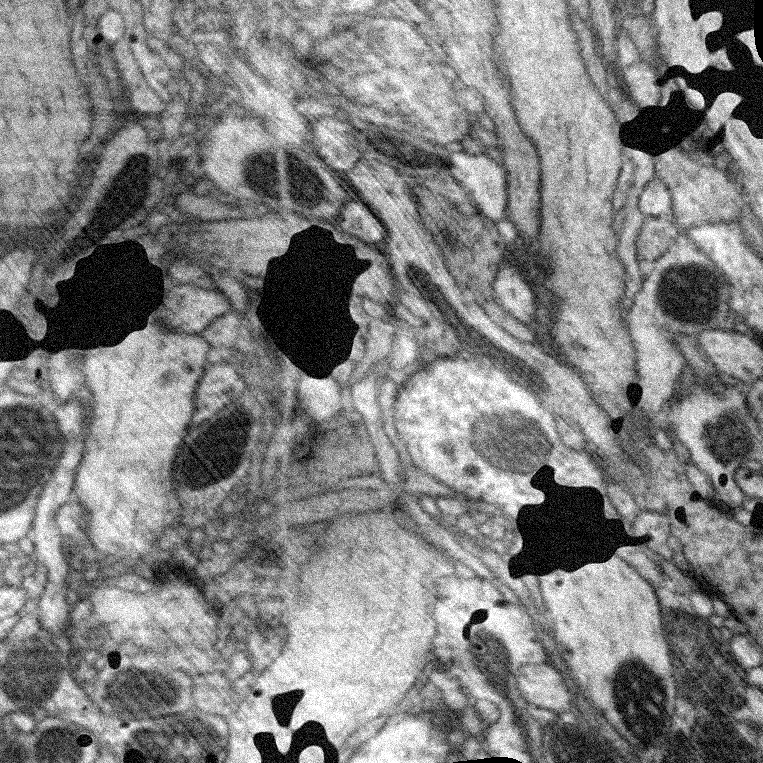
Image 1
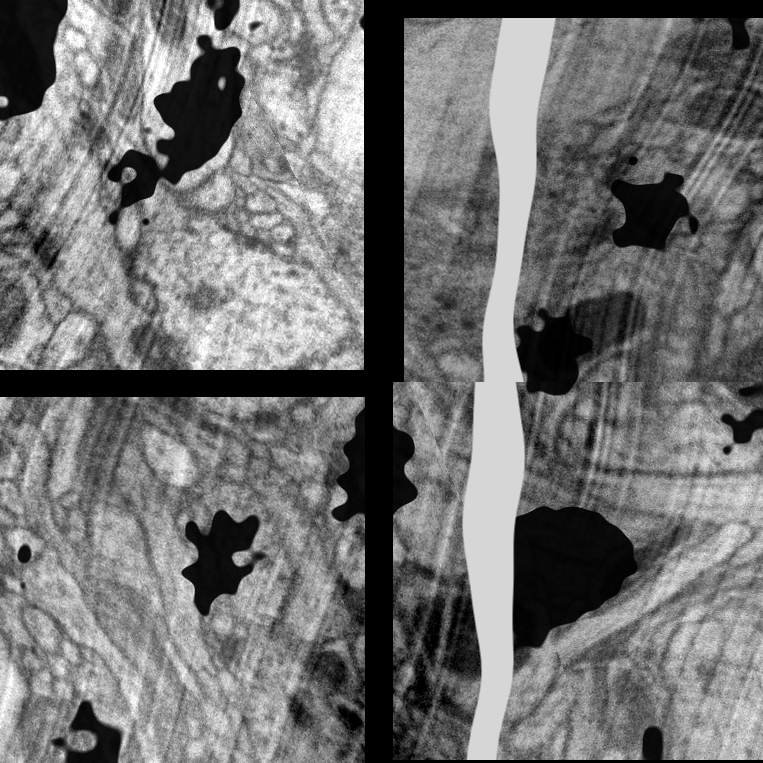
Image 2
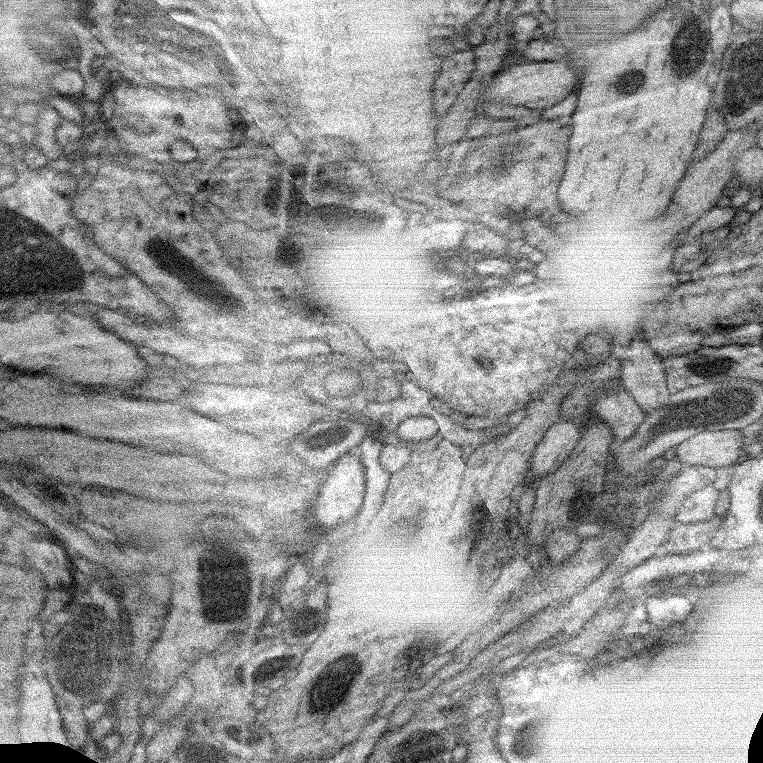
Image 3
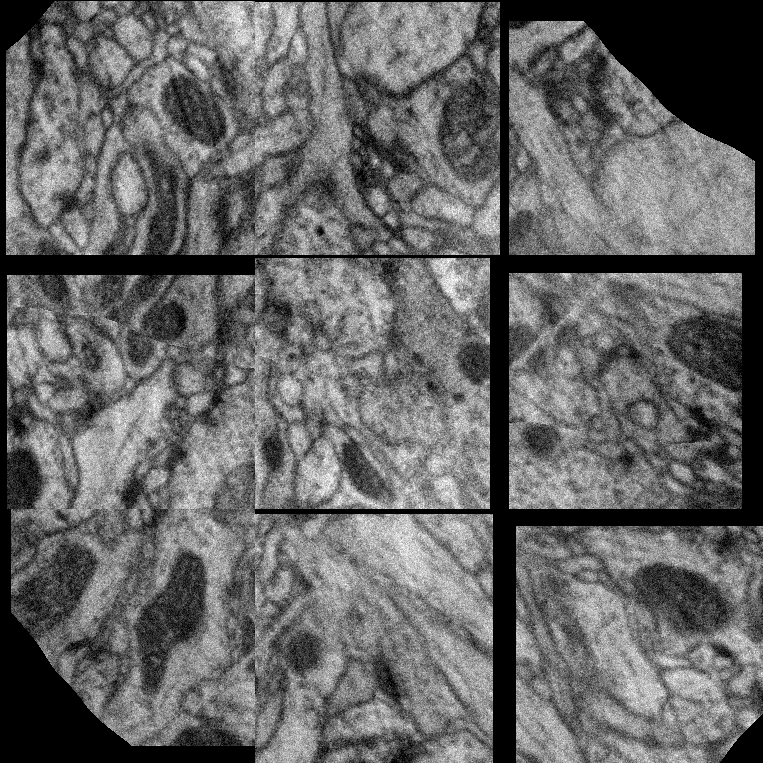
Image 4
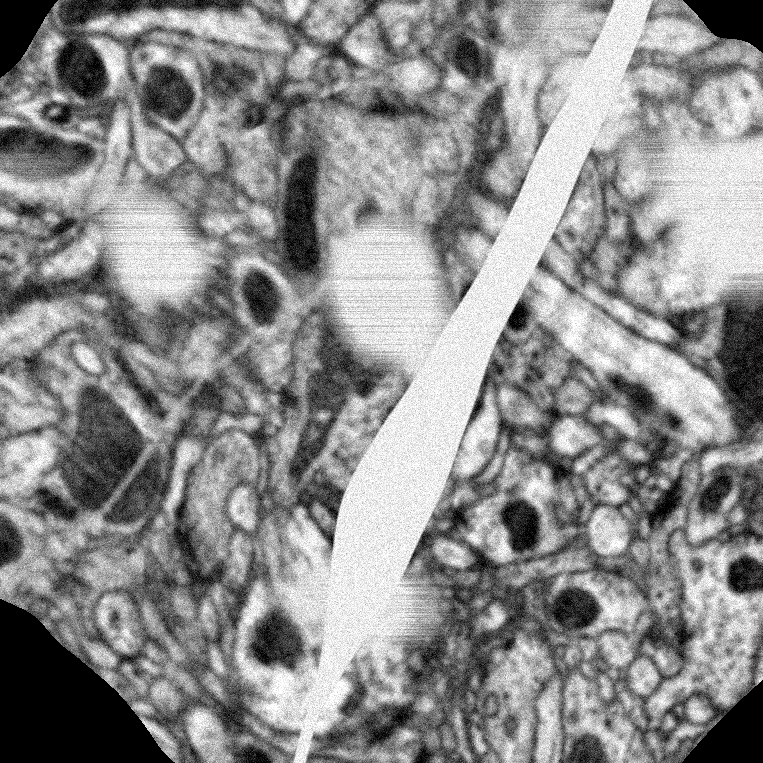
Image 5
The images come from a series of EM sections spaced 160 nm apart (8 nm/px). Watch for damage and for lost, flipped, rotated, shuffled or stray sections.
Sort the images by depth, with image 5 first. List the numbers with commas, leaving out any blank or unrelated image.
5, 4, 3, 2, 1

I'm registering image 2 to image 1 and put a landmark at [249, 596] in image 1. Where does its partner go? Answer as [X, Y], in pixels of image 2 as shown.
[593, 180]

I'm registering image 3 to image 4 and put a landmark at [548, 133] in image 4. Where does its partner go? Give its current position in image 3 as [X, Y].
[476, 88]

